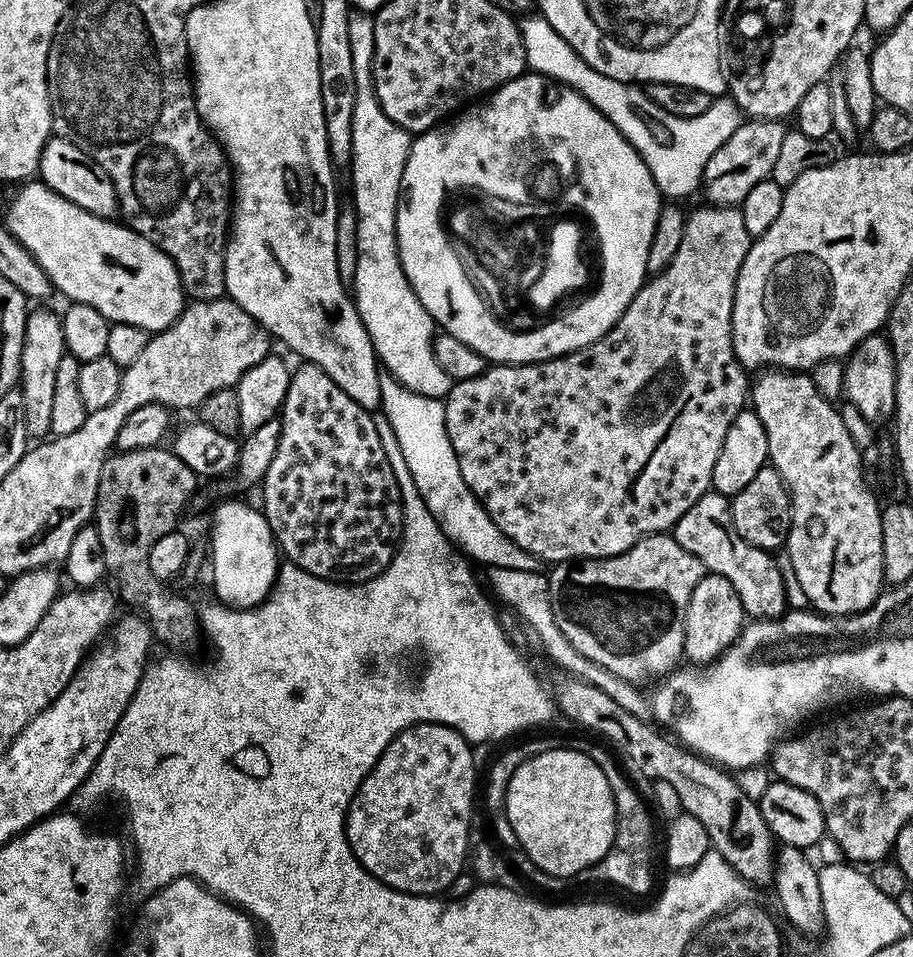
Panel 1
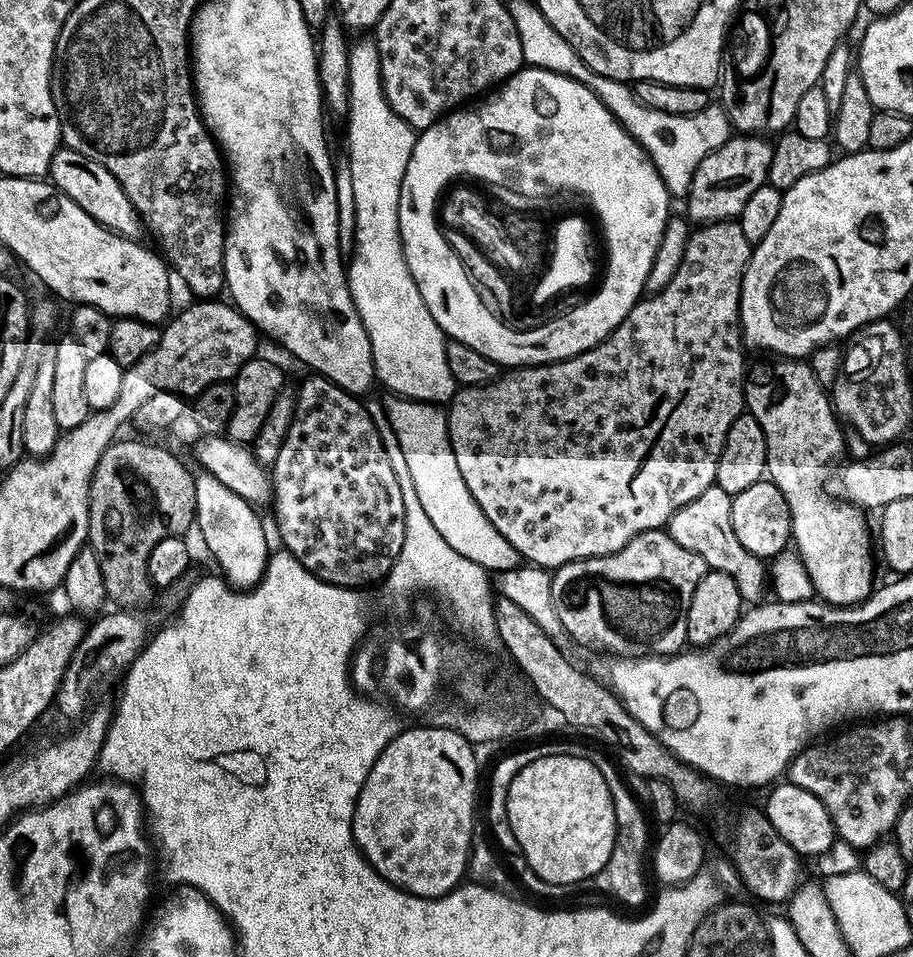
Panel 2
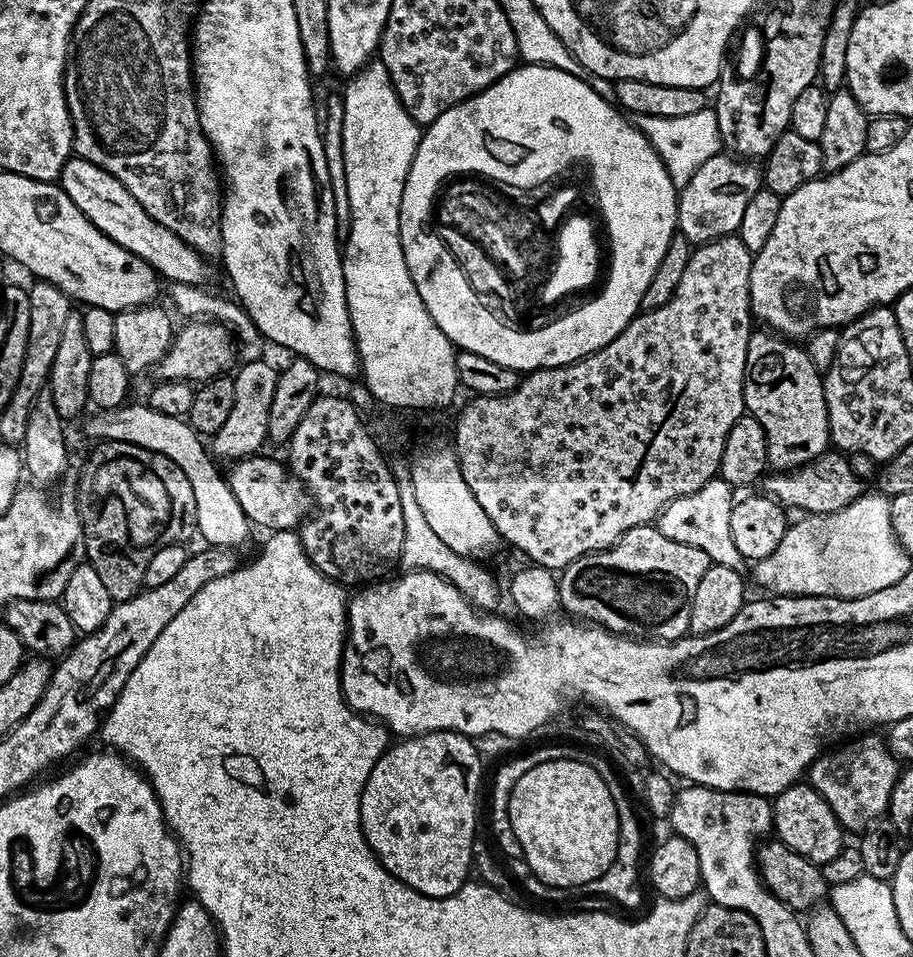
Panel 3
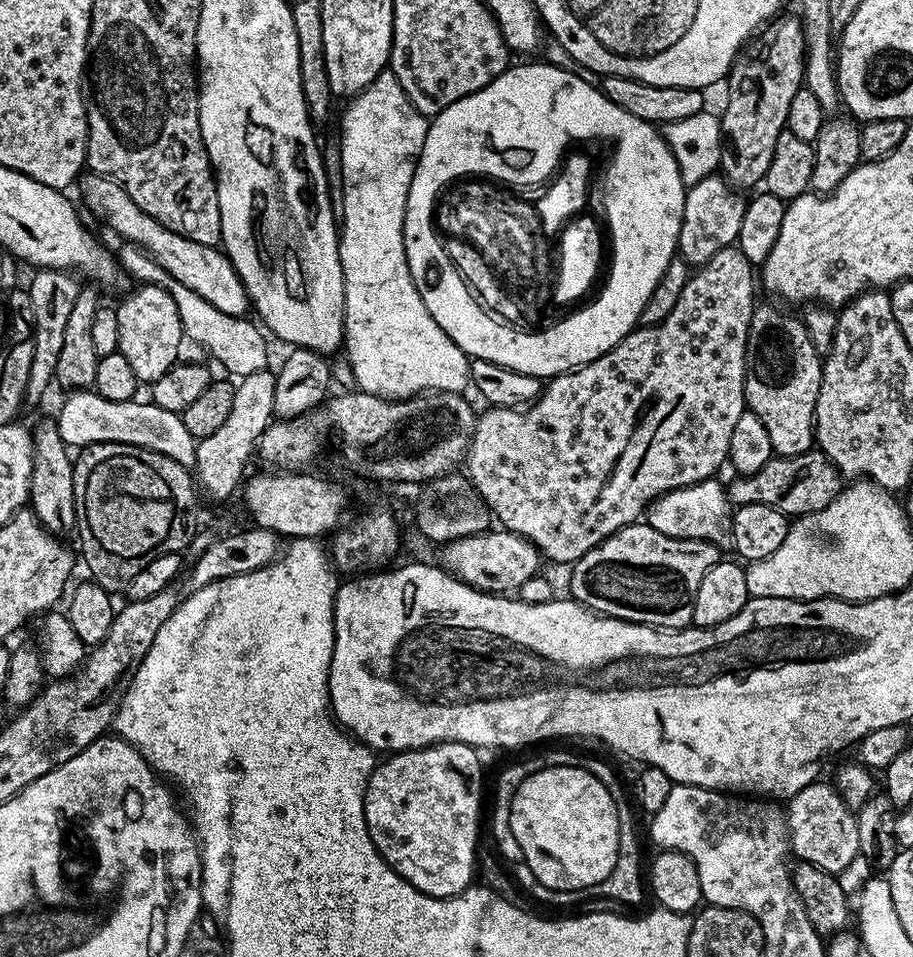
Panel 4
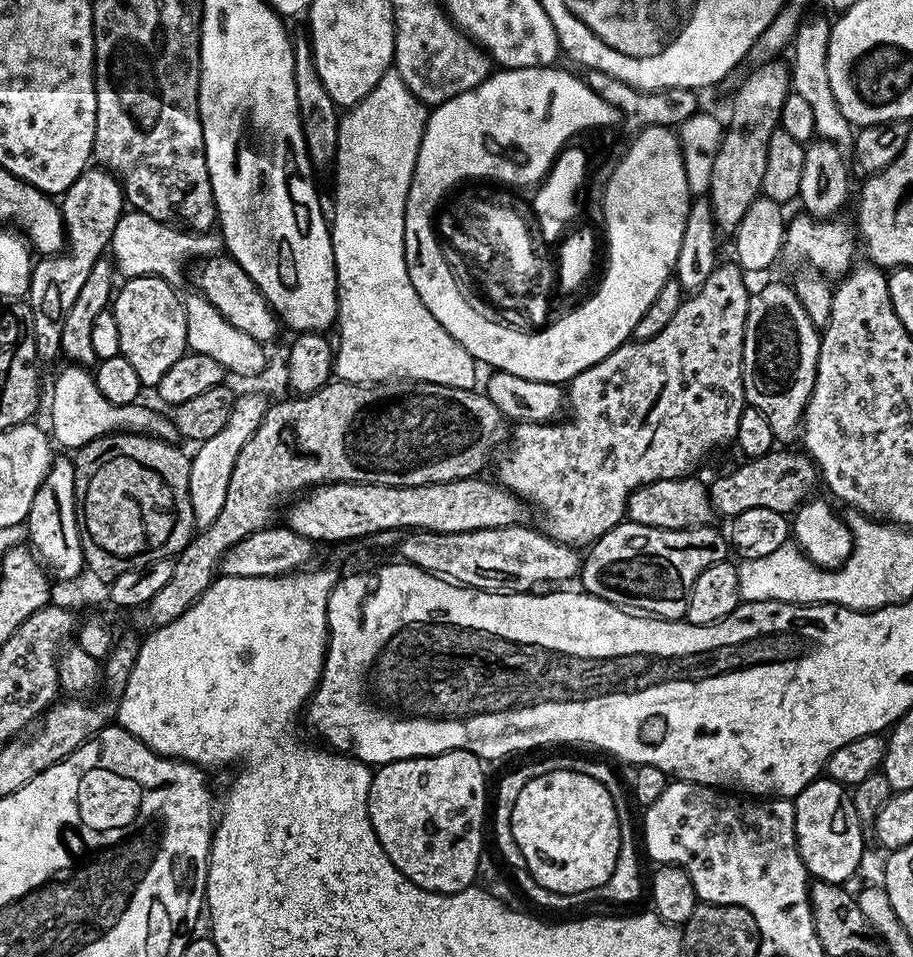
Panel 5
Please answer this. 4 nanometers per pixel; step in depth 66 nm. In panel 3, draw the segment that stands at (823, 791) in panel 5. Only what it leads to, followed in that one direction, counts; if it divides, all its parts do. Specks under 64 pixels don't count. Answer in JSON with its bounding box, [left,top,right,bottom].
[772,782,845,866]

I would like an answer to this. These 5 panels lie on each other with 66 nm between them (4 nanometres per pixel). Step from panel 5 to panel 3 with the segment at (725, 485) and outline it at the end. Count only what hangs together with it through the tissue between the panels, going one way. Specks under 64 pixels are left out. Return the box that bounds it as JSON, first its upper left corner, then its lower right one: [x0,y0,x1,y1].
[762,450,862,516]

